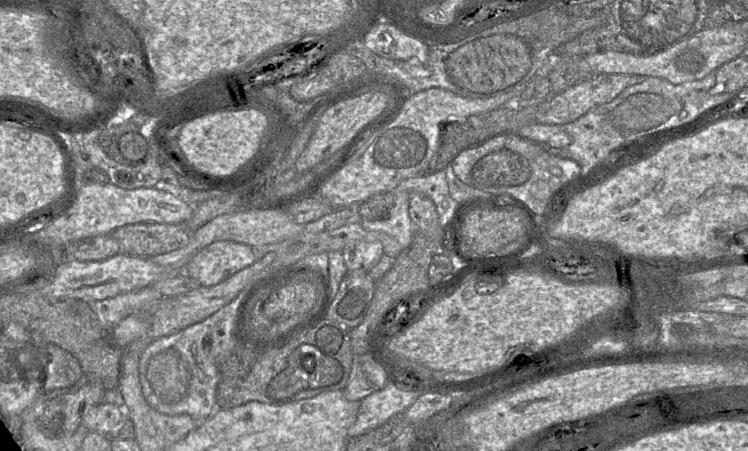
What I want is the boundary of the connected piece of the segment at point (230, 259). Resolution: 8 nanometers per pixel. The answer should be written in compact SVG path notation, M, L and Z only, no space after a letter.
M217 241L194 254L185 267L185 273L197 280L201 287L211 287L255 261L252 246L234 241Z

